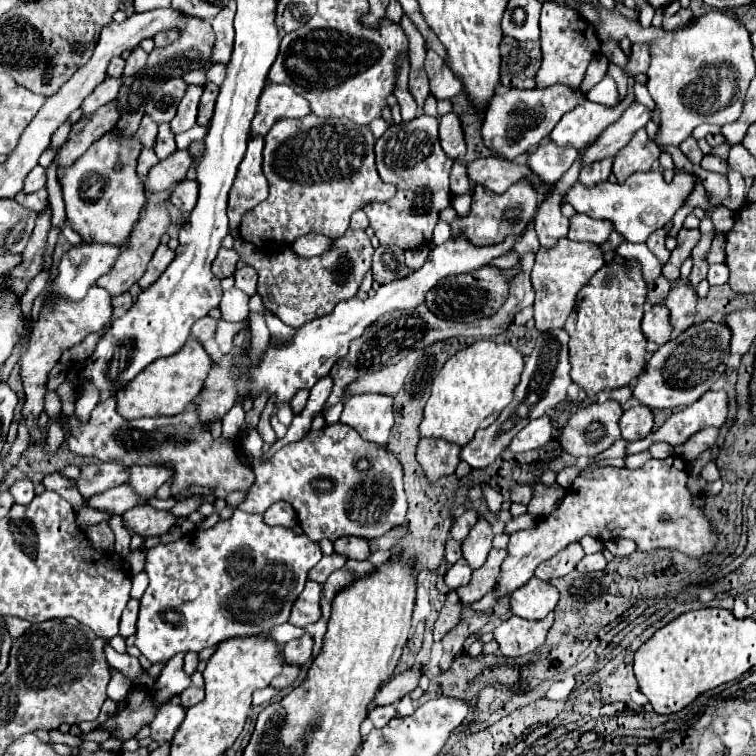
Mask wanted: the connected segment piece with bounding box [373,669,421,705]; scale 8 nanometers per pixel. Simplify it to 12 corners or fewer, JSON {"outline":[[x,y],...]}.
{"outline":[[407,669],[385,683],[375,705],[393,705],[409,695],[421,677],[419,669]]}

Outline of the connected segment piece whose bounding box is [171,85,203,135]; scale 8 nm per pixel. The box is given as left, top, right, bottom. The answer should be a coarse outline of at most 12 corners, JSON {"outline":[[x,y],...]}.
{"outline":[[189,85],[171,131],[183,133],[195,125],[203,87]]}

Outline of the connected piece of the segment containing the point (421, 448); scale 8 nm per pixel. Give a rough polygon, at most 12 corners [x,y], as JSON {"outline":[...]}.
{"outline":[[421,439],[417,461],[429,481],[451,475],[459,445]]}

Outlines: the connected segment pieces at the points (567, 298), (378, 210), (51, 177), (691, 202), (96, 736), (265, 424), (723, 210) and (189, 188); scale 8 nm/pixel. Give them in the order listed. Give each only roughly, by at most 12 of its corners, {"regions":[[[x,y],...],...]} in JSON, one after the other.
{"regions":[[[593,243],[541,247],[531,271],[535,329],[561,329],[605,265]],[[437,119],[391,125],[377,171],[397,187],[363,207],[381,245],[427,245],[449,207]],[[54,160],[46,168],[52,227],[62,228],[65,203]],[[703,181],[697,185],[673,217],[673,229],[667,236],[677,236],[686,216],[694,207],[707,207]],[[97,728],[81,733],[82,741],[91,740],[101,744],[111,737],[111,732]],[[271,397],[261,413],[259,435],[265,443],[275,443],[277,435],[270,424],[275,411]],[[719,205],[713,209],[713,225],[719,237],[733,227],[733,211]],[[193,179],[177,183],[171,191],[171,205],[191,211],[197,203]]]}

